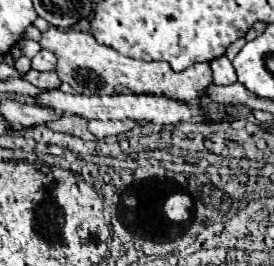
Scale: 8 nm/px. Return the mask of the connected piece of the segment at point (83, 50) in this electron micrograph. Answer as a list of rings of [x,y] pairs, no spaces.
[[[50,27],[42,33],[42,49],[56,55],[56,73],[60,81],[68,83],[76,93],[82,95],[116,95],[116,91],[164,91],[172,99],[192,101],[202,95],[202,91],[212,83],[210,63],[194,63],[184,71],[174,71],[166,61],[140,61],[120,55],[112,47],[100,45],[90,33],[74,29]]]

